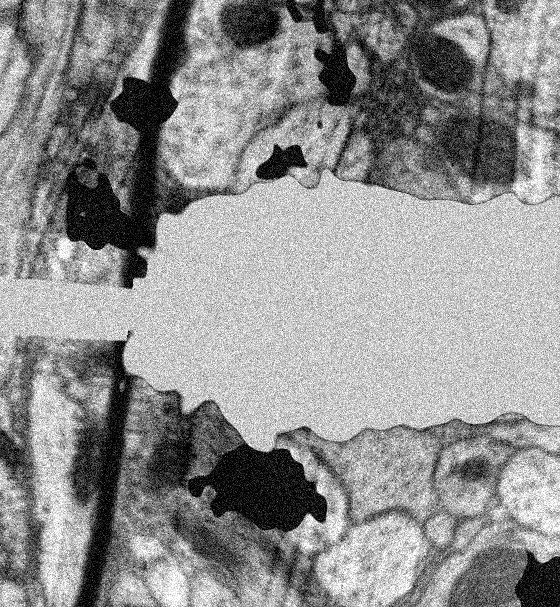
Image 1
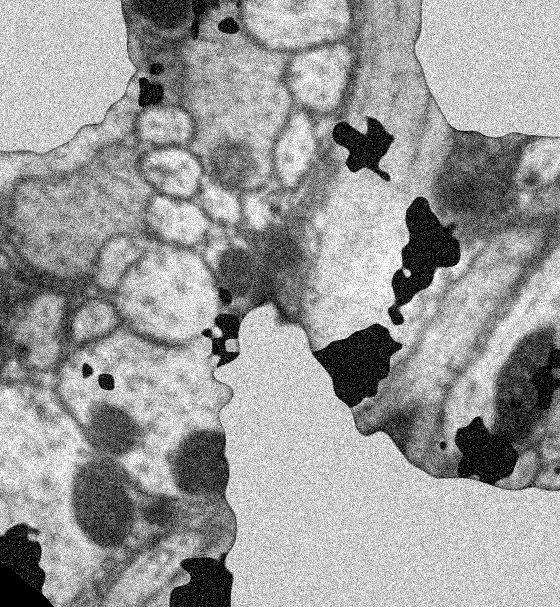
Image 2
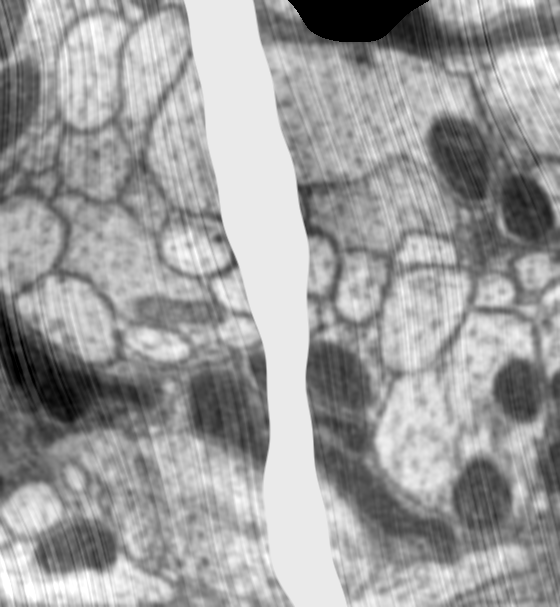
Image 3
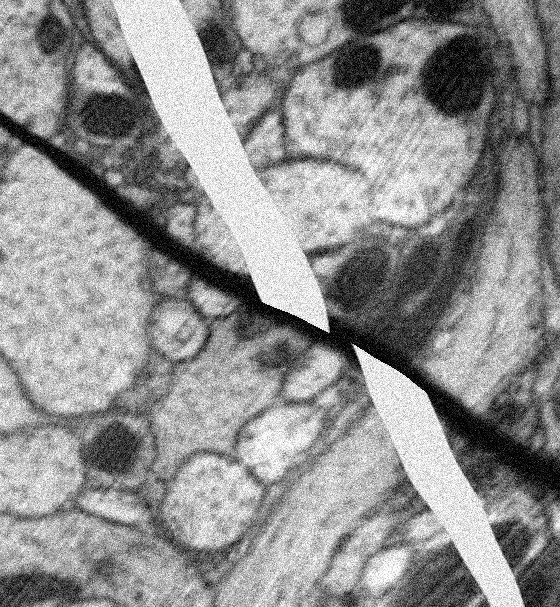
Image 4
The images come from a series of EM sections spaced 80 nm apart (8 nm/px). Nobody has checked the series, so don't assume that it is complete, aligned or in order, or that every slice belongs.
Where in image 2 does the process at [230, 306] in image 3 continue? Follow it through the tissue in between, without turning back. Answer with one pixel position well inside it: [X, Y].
[173, 169]

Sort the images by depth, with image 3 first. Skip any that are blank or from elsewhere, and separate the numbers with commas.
3, 1, 4, 2

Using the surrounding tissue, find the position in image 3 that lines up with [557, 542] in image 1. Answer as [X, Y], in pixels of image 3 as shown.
[52, 58]

